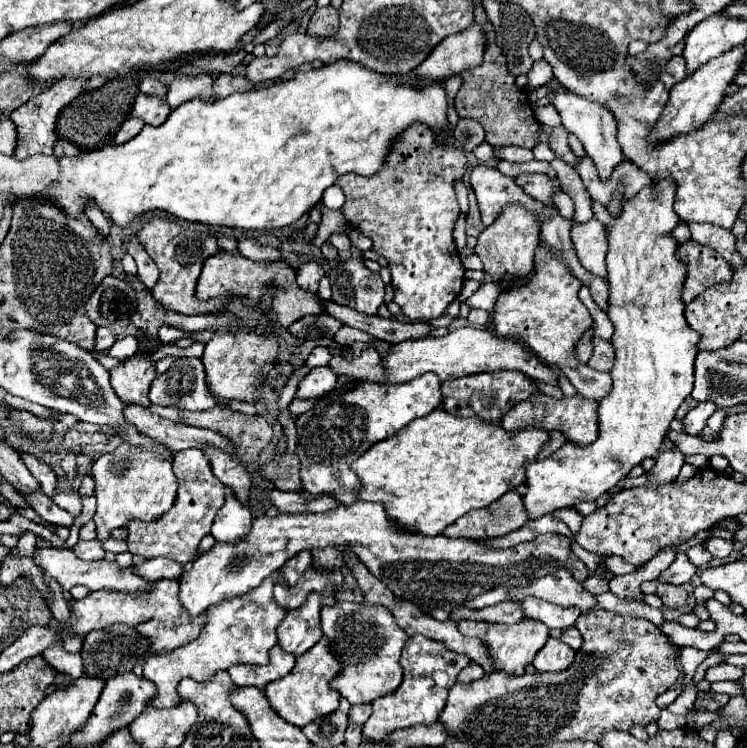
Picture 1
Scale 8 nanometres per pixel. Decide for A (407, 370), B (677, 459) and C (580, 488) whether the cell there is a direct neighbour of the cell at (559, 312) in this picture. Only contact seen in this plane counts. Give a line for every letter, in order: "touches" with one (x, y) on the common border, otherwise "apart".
A: touches (525, 345)
B: apart
C: touches (611, 388)

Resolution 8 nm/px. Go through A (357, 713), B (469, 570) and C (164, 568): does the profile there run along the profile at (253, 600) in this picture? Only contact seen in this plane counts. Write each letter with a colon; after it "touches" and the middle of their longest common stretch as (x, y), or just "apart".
A: apart
B: touches (241, 594)
C: apart

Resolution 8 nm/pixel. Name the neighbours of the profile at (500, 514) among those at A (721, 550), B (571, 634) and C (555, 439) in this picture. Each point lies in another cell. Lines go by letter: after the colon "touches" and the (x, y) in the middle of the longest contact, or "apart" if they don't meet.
A: apart
B: apart
C: apart

